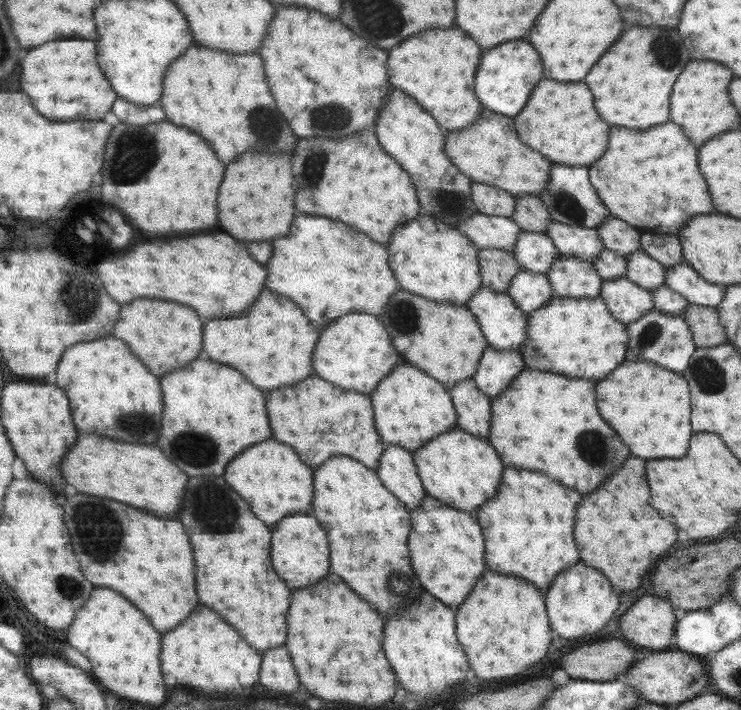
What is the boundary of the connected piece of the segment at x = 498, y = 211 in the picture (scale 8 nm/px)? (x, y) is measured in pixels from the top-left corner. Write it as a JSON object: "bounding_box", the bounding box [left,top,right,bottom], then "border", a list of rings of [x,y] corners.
{"bounding_box":[471,182,515,217],"border":[[[471,182],[471,195],[479,213],[490,216],[512,217],[515,209],[515,196],[500,187],[486,183]]]}

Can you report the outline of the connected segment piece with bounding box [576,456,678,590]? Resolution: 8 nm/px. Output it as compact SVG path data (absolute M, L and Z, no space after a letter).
M628 458L616 474L608 482L604 482L598 490L584 496L584 502L580 502L580 510L576 510L576 542L580 542L580 558L582 562L588 562L588 566L600 566L612 582L616 582L616 588L620 590L634 590L640 586L642 578L648 574L648 570L660 560L660 556L678 540L676 538L676 526L666 522L658 516L658 512L648 504L650 500L650 488L646 482L646 460L640 458Z

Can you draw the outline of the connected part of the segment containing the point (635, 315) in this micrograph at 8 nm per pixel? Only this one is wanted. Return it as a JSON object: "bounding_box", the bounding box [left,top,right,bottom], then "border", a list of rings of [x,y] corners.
{"bounding_box":[600,276,655,324],"border":[[[625,276],[603,280],[600,296],[611,313],[624,324],[643,317],[655,306],[651,291]]]}

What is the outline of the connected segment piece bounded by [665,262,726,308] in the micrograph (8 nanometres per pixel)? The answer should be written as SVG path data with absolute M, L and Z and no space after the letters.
M689 263L666 268L666 282L674 292L681 294L689 304L716 308L723 300L724 285L709 283Z

